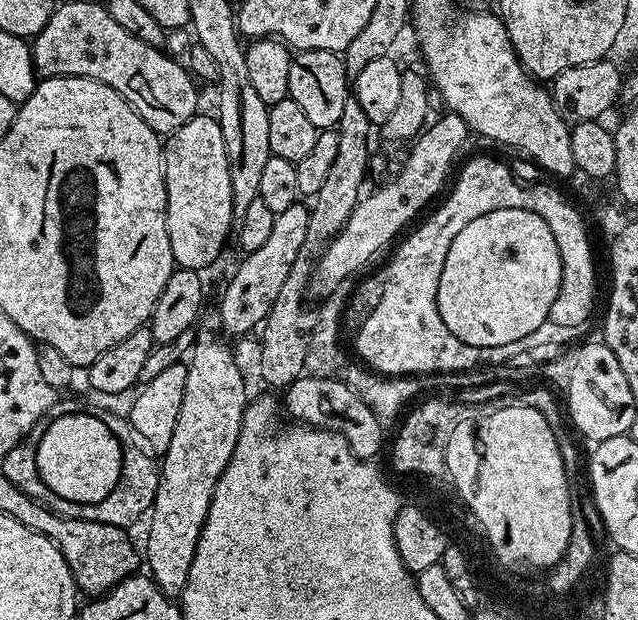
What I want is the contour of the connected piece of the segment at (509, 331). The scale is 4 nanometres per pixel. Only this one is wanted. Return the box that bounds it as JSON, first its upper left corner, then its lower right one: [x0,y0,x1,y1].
[438,210,561,346]

